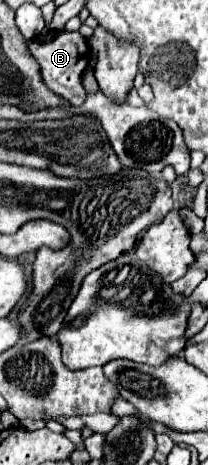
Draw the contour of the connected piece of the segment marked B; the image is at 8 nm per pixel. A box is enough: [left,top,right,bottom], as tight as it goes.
[28,32,90,106]

